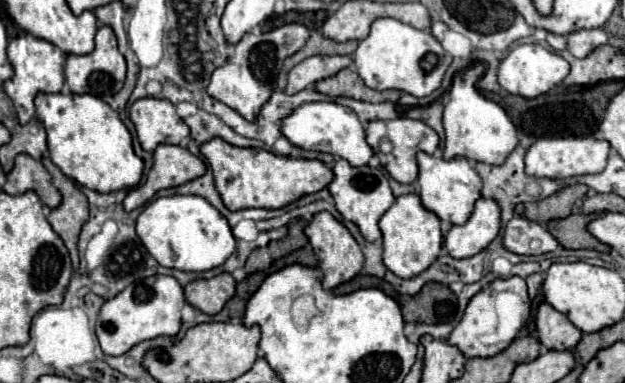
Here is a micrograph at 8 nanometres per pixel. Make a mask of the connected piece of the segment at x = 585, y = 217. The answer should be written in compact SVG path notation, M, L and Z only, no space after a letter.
M569 214L567 218L561 220L551 220L547 224L549 232L555 236L555 240L563 248L589 248L589 250L599 250L599 252L609 252L609 246L599 242L587 232L587 224L595 218L595 214Z

